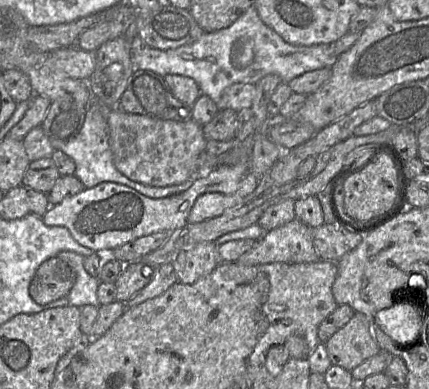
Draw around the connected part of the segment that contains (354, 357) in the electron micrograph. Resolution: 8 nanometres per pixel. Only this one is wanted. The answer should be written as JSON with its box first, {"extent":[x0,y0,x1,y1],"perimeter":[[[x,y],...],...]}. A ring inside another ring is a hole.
{"extent":[324,312,381,372],"perimeter":[[[355,312],[350,321],[335,332],[324,344],[331,363],[350,372],[381,351],[369,321],[361,312]]]}

